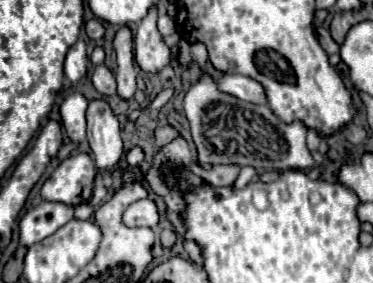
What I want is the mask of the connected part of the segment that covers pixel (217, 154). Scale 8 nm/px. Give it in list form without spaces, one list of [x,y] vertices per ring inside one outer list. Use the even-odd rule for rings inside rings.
[[[192,43],[192,53],[200,65],[200,77],[190,85],[184,97],[184,113],[190,121],[192,141],[198,151],[200,165],[238,165],[268,171],[282,169],[308,169],[316,167],[306,147],[306,125],[300,121],[284,123],[268,105],[252,105],[236,99],[218,89],[218,83],[206,73],[204,63],[206,49],[200,43]]]

